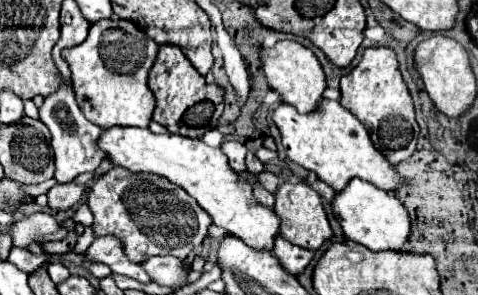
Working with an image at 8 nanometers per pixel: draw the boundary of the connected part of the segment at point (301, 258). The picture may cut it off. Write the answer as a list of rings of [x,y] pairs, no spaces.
[[[282,236],[276,238],[274,242],[274,256],[280,260],[280,264],[294,276],[302,274],[304,268],[312,262],[314,258],[314,252],[312,250],[306,250],[306,248],[300,248],[300,246],[294,246],[290,244],[288,240],[284,240]]]

